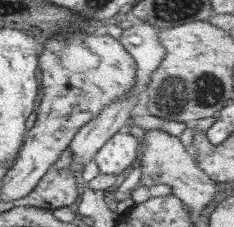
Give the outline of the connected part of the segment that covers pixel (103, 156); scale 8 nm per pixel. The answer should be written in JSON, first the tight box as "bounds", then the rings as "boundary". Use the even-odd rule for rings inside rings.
{"bounds":[93,128,138,175],"boundary":[[[130,128],[120,130],[113,137],[109,137],[93,157],[98,173],[119,175],[121,171],[131,167],[131,163],[137,159],[138,141],[137,132]]]}

